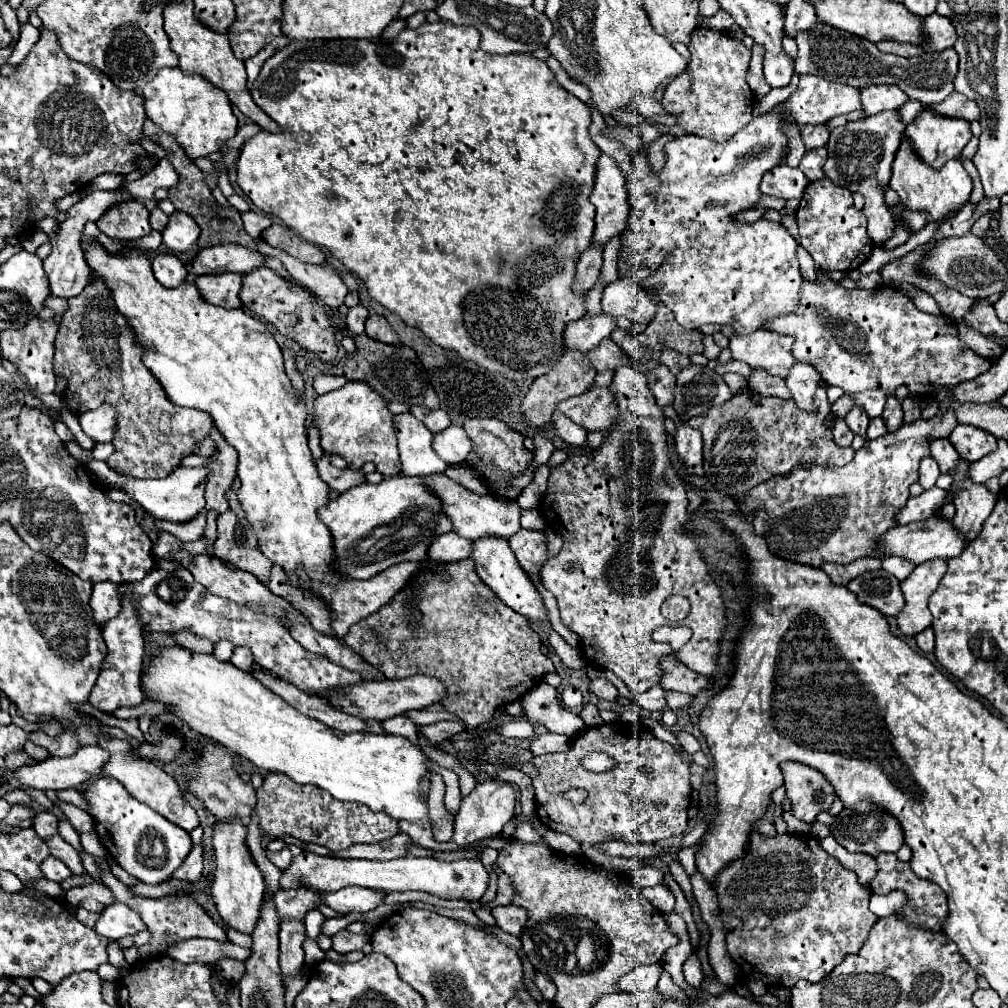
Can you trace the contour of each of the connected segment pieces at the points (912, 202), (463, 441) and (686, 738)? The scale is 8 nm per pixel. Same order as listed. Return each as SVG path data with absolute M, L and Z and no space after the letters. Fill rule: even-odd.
M903 138L903 144L895 156L893 162L893 176L889 180L889 186L899 194L901 204L907 210L913 212L927 212L927 222L941 222L943 218L959 212L973 190L973 182L971 176L965 172L965 168L961 166L961 162L957 158L949 160L949 164L945 164L945 168L933 172L927 164L923 164L917 154L909 148L907 138Z
M449 426L447 430L433 436L433 450L447 464L465 462L467 452L471 448L473 448L473 444L461 426Z
M675 732L675 736L679 738L681 746L683 746L689 754L695 754L695 752L699 750L699 742L697 742L695 736L691 736L691 734L687 734L687 732Z

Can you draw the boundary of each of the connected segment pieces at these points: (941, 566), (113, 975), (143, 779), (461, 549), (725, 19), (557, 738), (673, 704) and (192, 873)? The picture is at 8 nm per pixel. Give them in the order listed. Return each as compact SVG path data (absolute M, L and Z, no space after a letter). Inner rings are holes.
M929 560L913 568L911 576L901 582L901 592L905 596L903 610L895 616L897 626L903 634L915 636L931 626L931 612L927 608L929 596L935 592L939 580L947 572L945 560Z
M109 963L99 966L97 973L103 981L116 982L120 979L119 971Z
M103 734L97 736L99 738L99 746L105 748L107 752L111 752L111 760L105 764L105 770L95 776L93 780L101 778L101 776L111 776L111 778L117 778L133 798L137 798L139 802L145 802L147 806L151 806L155 812L159 812L161 816L165 816L169 822L181 826L183 830L191 832L193 828L199 826L199 818L197 818L197 812L185 802L185 798L181 796L179 792L179 786L177 782L167 774L163 772L159 766L155 766L153 762L145 762L141 758L135 758L131 754L131 746L123 740L107 740Z
M447 532L437 536L429 544L427 558L437 562L459 562L469 558L469 552L471 552L471 540L465 540L455 532Z
M719 10L715 16L703 18L701 22L697 18L697 26L701 26L701 28L715 28L715 30L733 34L733 38L737 38L737 40L743 40L743 36L745 36L745 32L741 32L741 28L737 24L731 24L731 16L725 10Z
M543 734L543 736L537 736L533 738L531 742L531 752L533 754L549 754L549 752L565 752L569 748L571 740L561 736L561 734Z
M666 690L665 698L667 702L667 707L674 711L685 707L693 699L691 695L672 690Z
M193 846L183 864L173 872L171 878L183 882L197 882L203 872L203 846Z

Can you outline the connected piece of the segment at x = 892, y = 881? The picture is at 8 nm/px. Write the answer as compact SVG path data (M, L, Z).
M881 854L877 856L877 876L871 884L871 890L875 894L887 894L891 890L901 890L907 894L907 904L897 910L897 916L901 920L905 920L907 924L913 924L915 928L923 928L923 930L931 930L931 932L941 932L941 924L945 922L945 914L949 914L947 908L947 898L943 898L943 890L931 882L931 880L923 880L919 876L915 876L915 872L911 870L909 862L901 862L895 854Z

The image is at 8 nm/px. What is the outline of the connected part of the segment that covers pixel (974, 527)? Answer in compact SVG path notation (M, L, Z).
M961 460L961 468L957 468L957 472L953 472L955 484L965 484L965 492L959 492L957 500L953 500L957 512L951 520L951 524L963 534L963 538L967 542L973 542L981 534L981 526L987 520L987 516L991 514L991 510L997 502L997 494L989 492L985 486L969 484L969 480L965 480L967 468L969 468L969 464L965 464L965 460Z

